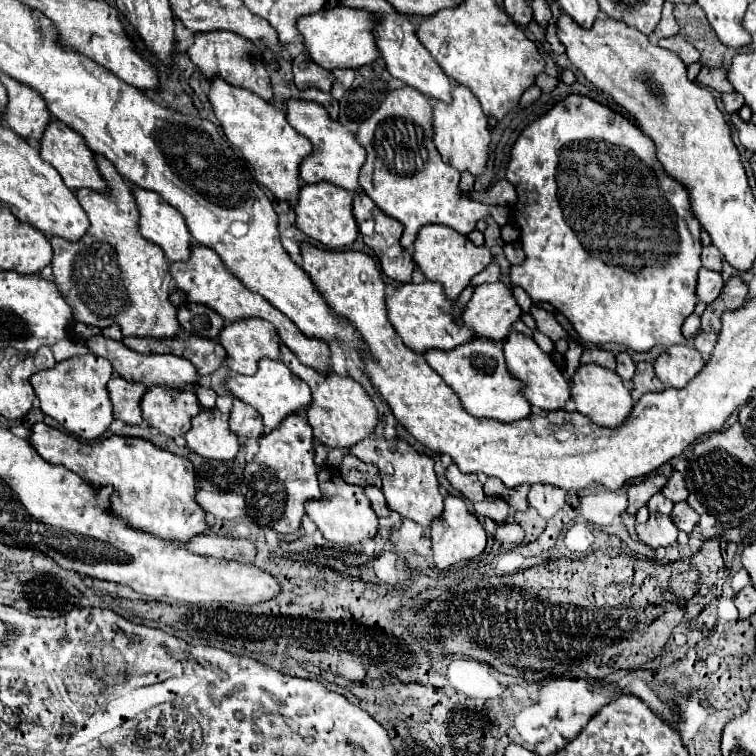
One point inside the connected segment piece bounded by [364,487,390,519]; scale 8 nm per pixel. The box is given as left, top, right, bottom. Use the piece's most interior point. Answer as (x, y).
(374, 494)

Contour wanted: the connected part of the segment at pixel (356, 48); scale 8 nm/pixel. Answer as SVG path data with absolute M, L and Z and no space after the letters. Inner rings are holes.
M334 7L334 9L320 9L312 15L304 15L298 19L296 27L304 37L304 49L310 53L312 61L328 71L332 69L358 69L362 65L372 63L378 57L378 49L372 37L374 17L360 9L350 7Z

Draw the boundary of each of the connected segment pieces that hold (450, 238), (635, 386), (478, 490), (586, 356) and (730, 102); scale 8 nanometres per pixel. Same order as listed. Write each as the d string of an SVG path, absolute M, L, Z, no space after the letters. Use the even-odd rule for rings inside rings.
M426 225L418 231L418 237L414 241L412 259L416 267L426 275L428 281L438 281L444 287L446 297L456 299L460 291L470 283L470 279L490 265L492 255L484 245L476 247L464 235L458 235L454 229L446 225Z
M638 363L636 365L636 373L632 377L632 399L638 401L644 393L648 391L662 391L664 385L658 381L654 369L652 369L652 363Z
M450 463L450 467L446 469L446 479L450 481L450 485L456 491L460 491L472 503L484 499L484 491L482 491L482 483L480 483L478 475L474 475L474 473L462 473L462 471L458 471L458 467L454 463Z
M586 349L582 353L582 363L596 363L596 365L612 369L612 371L616 369L614 355L610 351L604 351L604 349Z
M728 93L728 95L722 95L722 101L724 101L724 107L728 113L736 113L742 105L744 105L744 97L740 93Z

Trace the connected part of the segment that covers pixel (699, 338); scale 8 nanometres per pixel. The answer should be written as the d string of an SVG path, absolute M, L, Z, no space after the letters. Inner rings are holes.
M700 331L700 333L694 337L694 347L696 347L696 349L698 349L698 351L704 355L704 357L708 357L708 355L712 353L712 349L714 349L716 341L718 341L718 335Z

